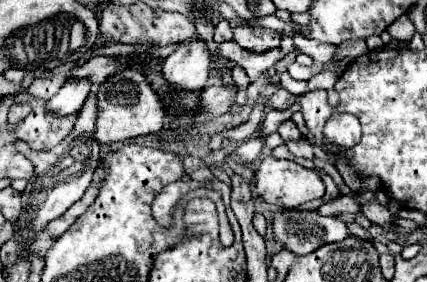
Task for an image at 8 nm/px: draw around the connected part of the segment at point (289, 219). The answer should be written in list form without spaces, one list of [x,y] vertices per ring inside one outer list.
[[[278,209],[274,215],[274,237],[292,253],[304,255],[326,243],[350,237],[344,221],[336,217],[320,217],[316,211]]]

